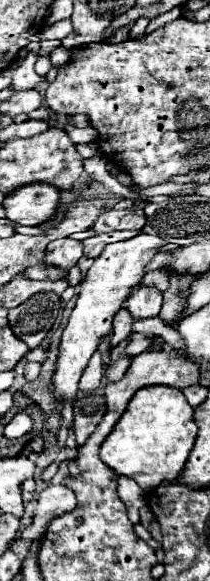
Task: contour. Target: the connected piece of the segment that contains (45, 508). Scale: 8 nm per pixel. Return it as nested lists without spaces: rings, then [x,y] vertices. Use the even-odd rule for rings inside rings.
[[[53,484],[49,488],[45,488],[39,496],[37,510],[35,510],[35,516],[33,516],[33,524],[29,528],[25,528],[25,532],[21,532],[21,538],[27,538],[27,540],[41,538],[45,534],[49,520],[53,516],[59,516],[63,512],[73,510],[75,504],[77,504],[75,494],[67,486]]]

